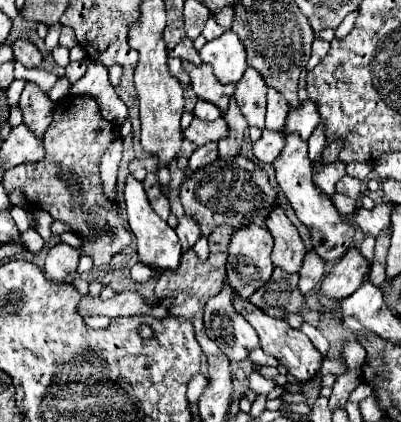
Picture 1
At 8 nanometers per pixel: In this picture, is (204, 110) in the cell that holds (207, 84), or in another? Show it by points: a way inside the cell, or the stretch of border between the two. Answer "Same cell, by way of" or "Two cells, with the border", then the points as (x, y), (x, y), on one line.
Two cells, with the border (199, 99), (205, 100), (206, 102), (211, 102), (212, 104), (214, 104), (215, 107), (219, 108), (219, 111), (222, 111), (223, 115)

